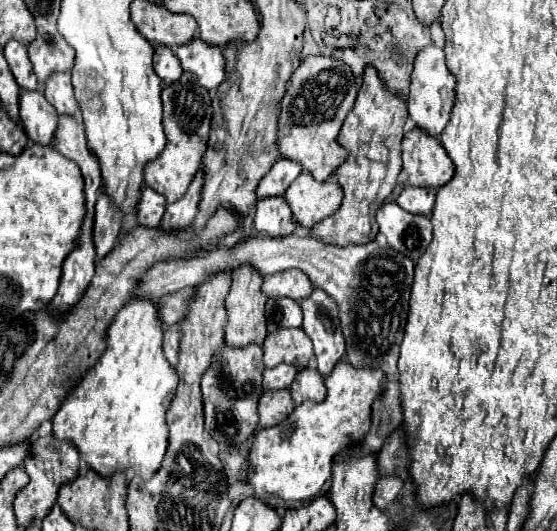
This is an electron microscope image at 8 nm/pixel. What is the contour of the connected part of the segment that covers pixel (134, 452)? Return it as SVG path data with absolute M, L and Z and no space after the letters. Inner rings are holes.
M131 300L117 312L117 318L109 326L107 348L99 356L97 364L75 384L67 394L59 412L53 416L53 436L75 444L89 470L99 476L111 476L117 472L133 470L135 476L149 480L161 468L161 460L167 450L167 408L175 396L177 372L169 366L161 350L163 326L157 318L157 308L149 300Z

